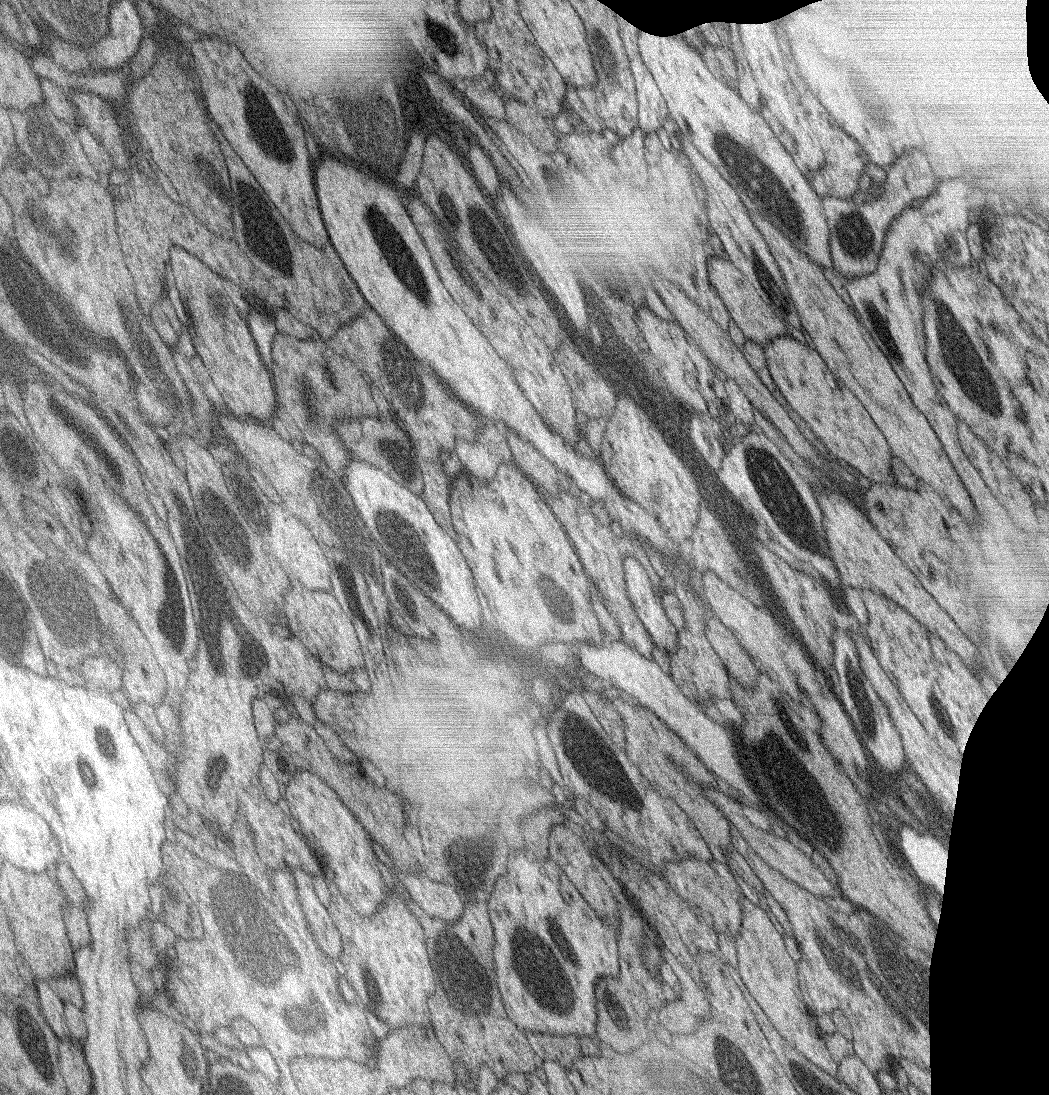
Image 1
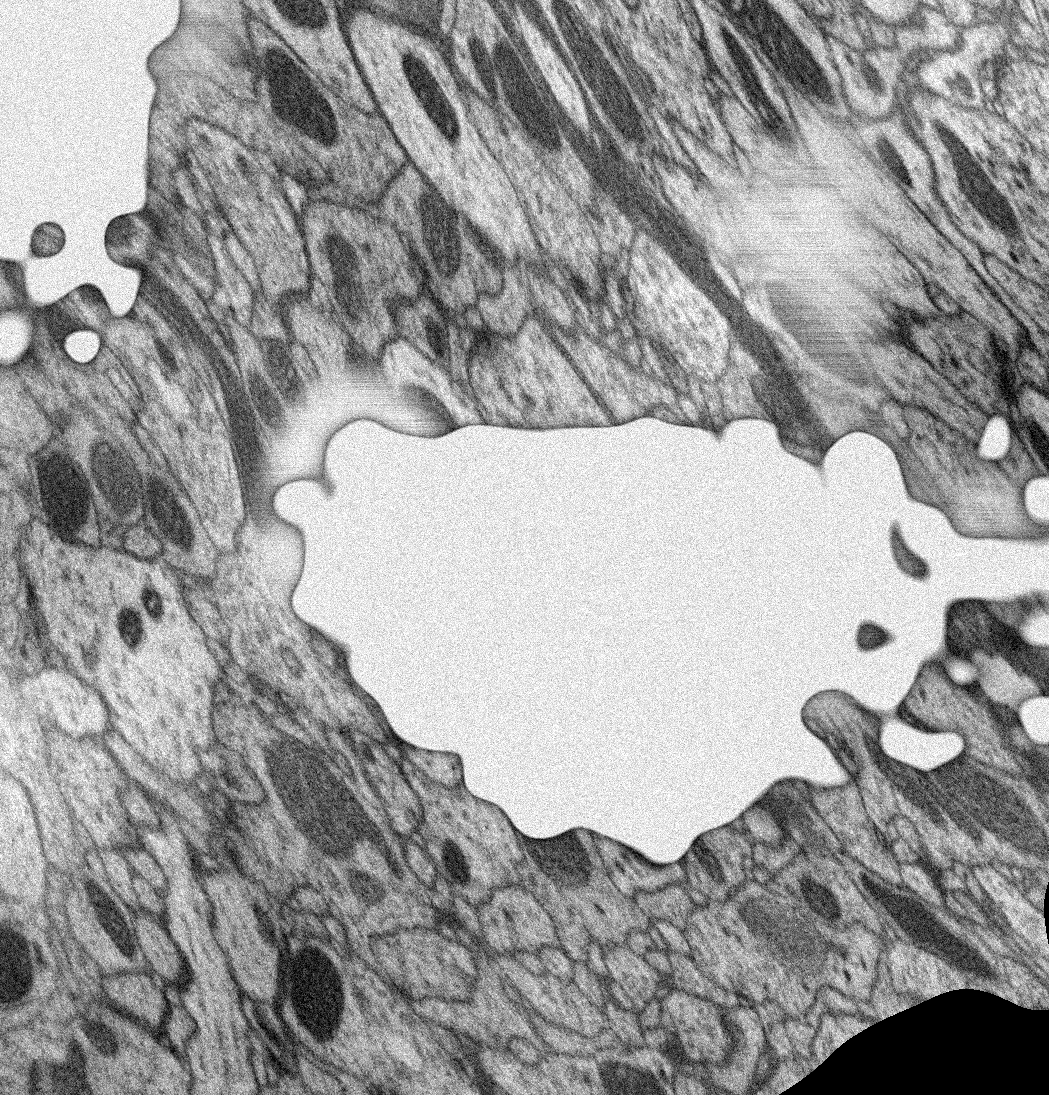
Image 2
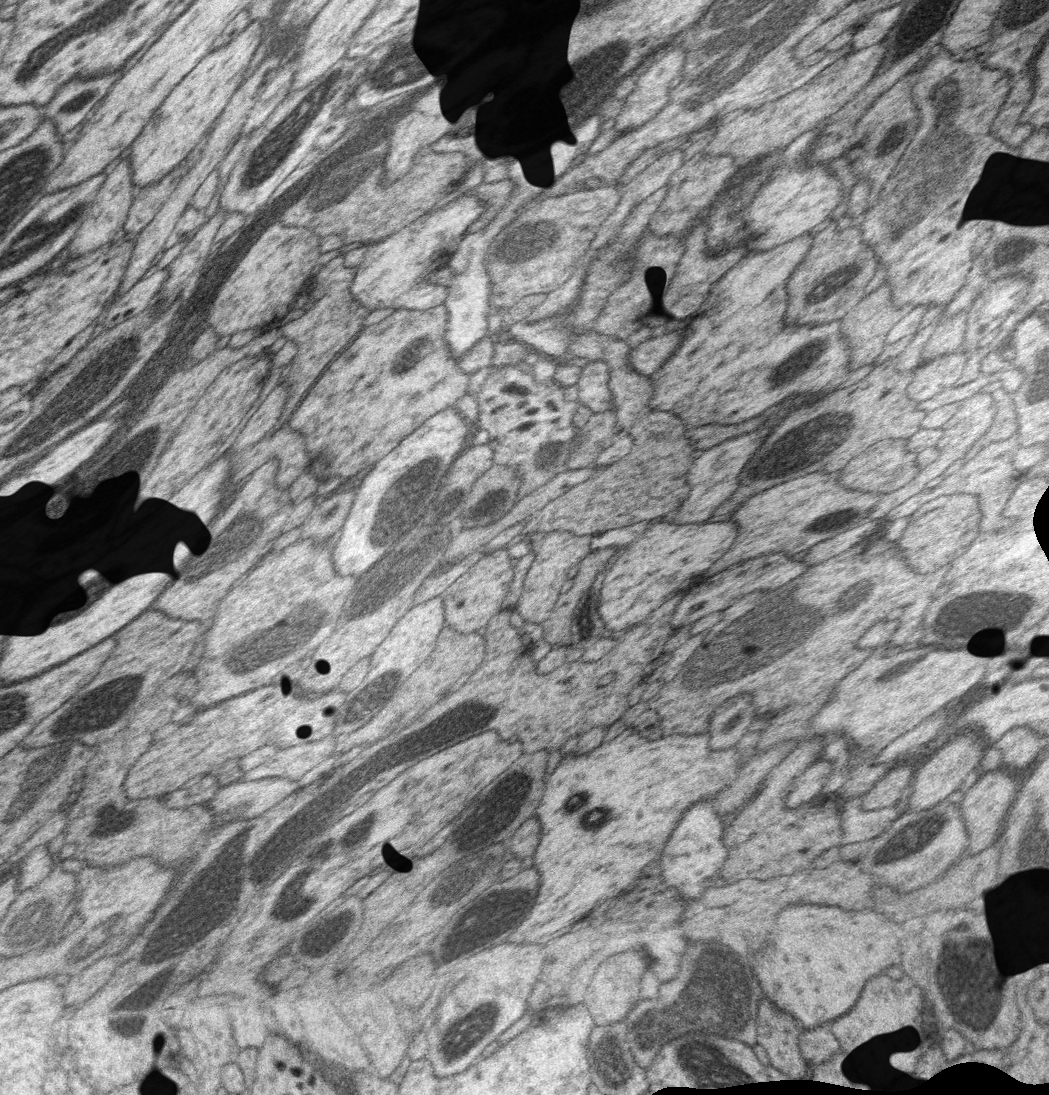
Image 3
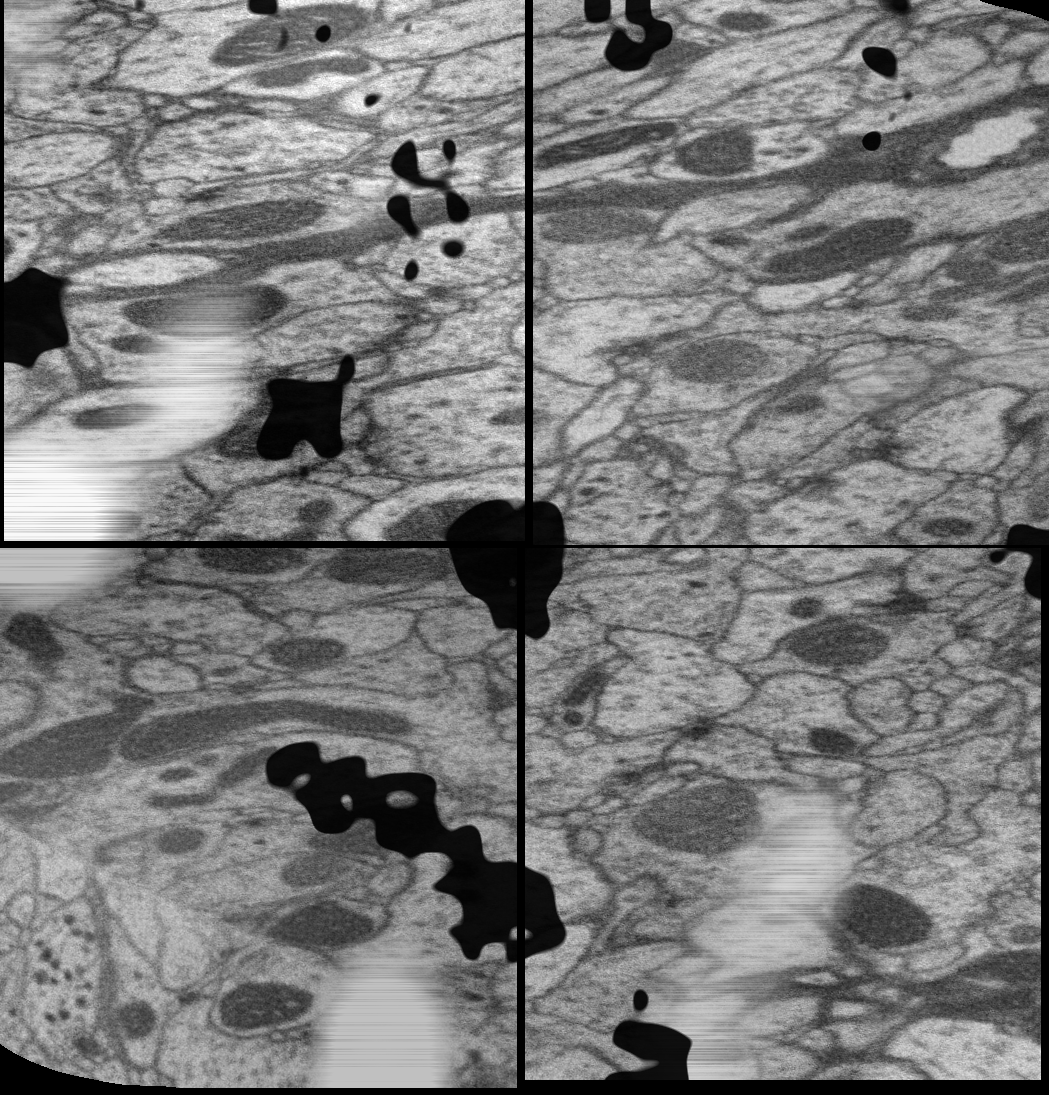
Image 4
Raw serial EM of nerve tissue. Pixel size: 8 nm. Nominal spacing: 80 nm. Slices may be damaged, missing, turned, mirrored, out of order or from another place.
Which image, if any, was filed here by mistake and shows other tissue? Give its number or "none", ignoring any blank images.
none

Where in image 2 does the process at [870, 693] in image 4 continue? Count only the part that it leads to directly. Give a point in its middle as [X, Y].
[518, 921]

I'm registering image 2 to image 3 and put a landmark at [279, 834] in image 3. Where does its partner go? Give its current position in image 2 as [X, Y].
[154, 274]

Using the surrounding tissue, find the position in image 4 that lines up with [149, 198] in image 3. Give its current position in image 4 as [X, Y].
[421, 112]

